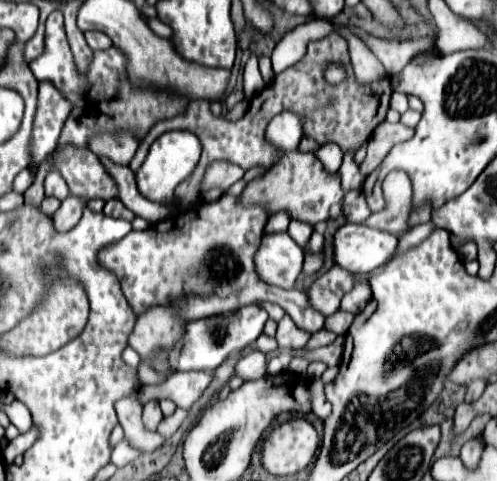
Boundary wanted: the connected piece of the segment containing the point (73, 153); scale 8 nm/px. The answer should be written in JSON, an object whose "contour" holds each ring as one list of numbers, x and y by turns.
{"contour":[[66,147,66,149,60,149,52,161,45,159,40,165,36,178,32,186,24,193,26,203,40,207,44,194,43,182,46,177,46,173,50,169,60,169,62,177,66,179,68,187,70,187,70,193,76,195,76,197,84,197,84,199,112,199,112,197,118,197,118,189,116,189,116,181,112,181,112,175,108,173,108,169,104,169,104,165,100,163,100,159,90,151,90,149,74,149,74,147]]}

